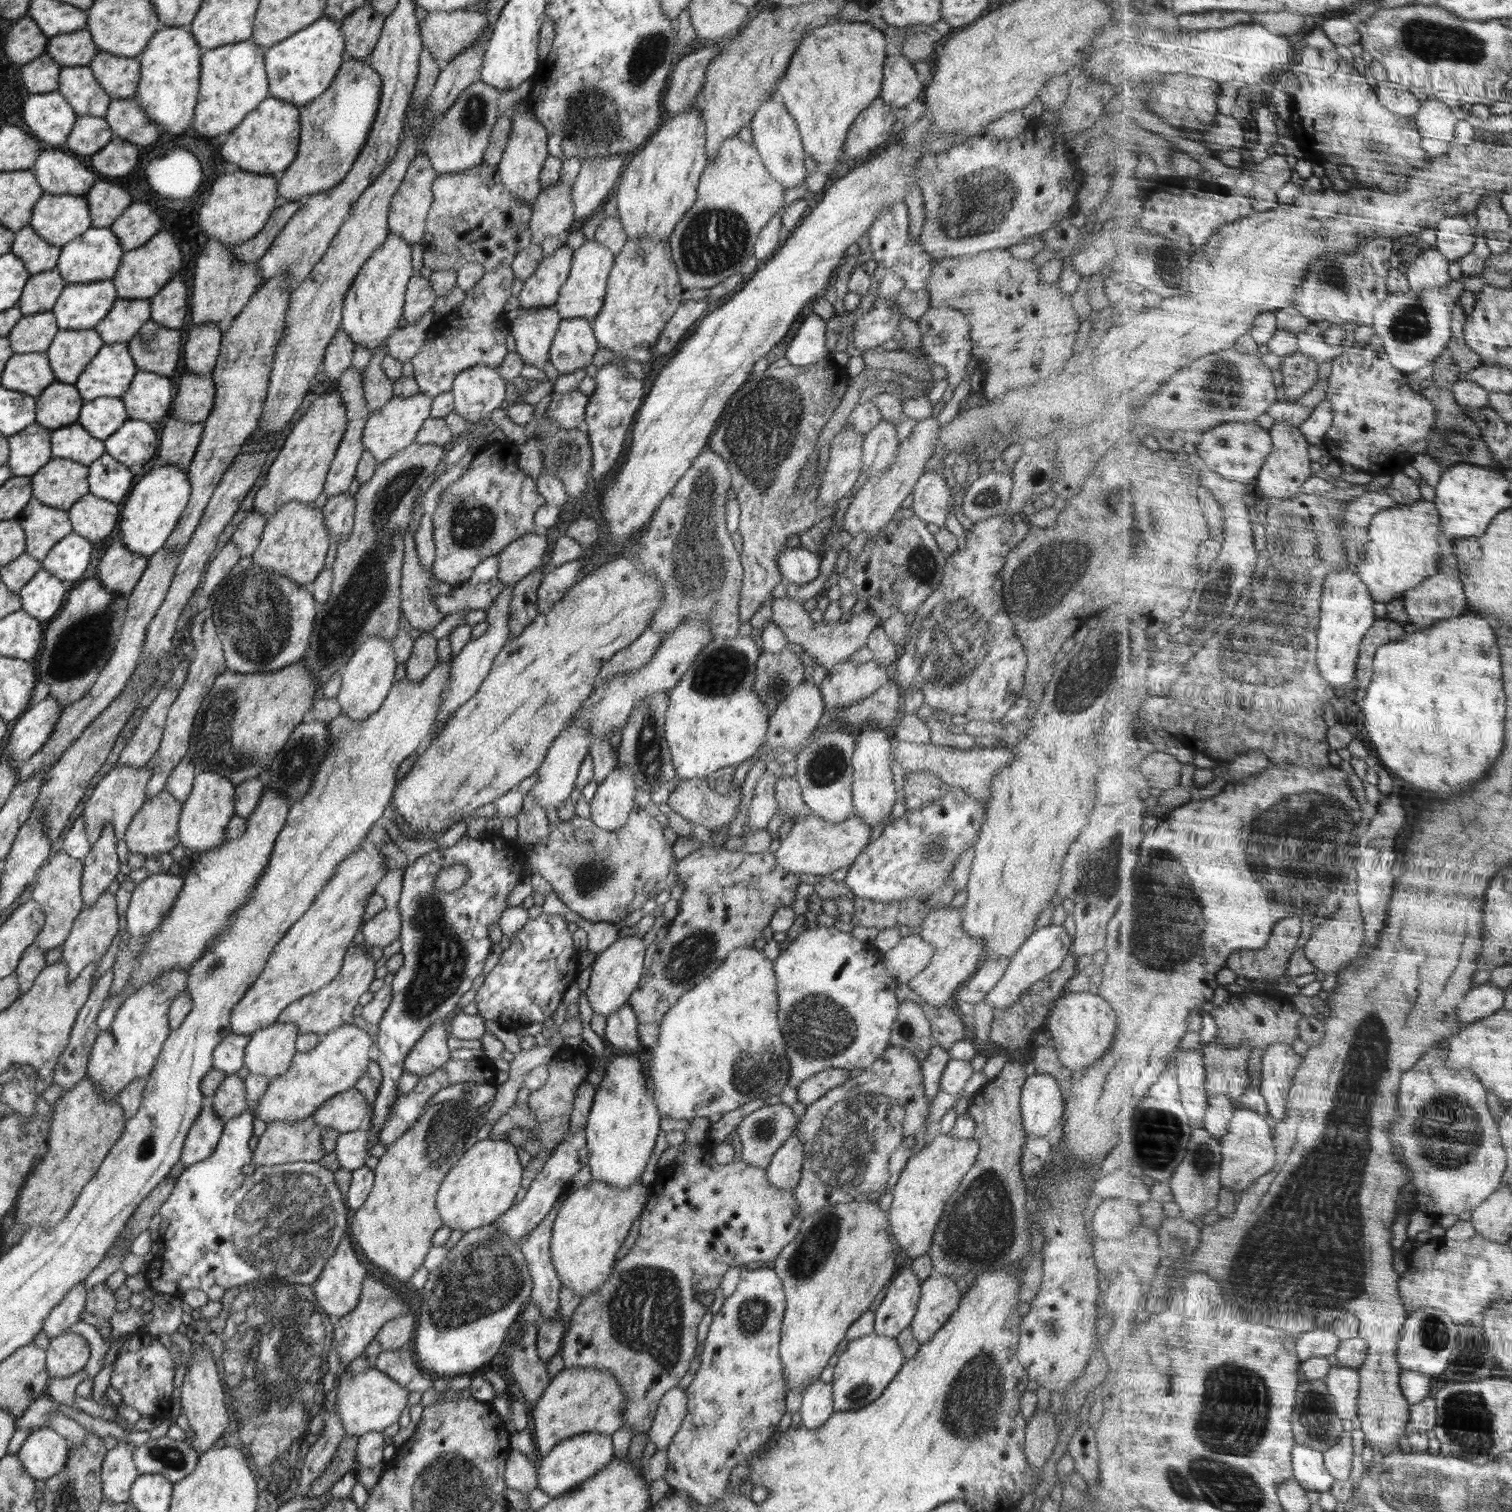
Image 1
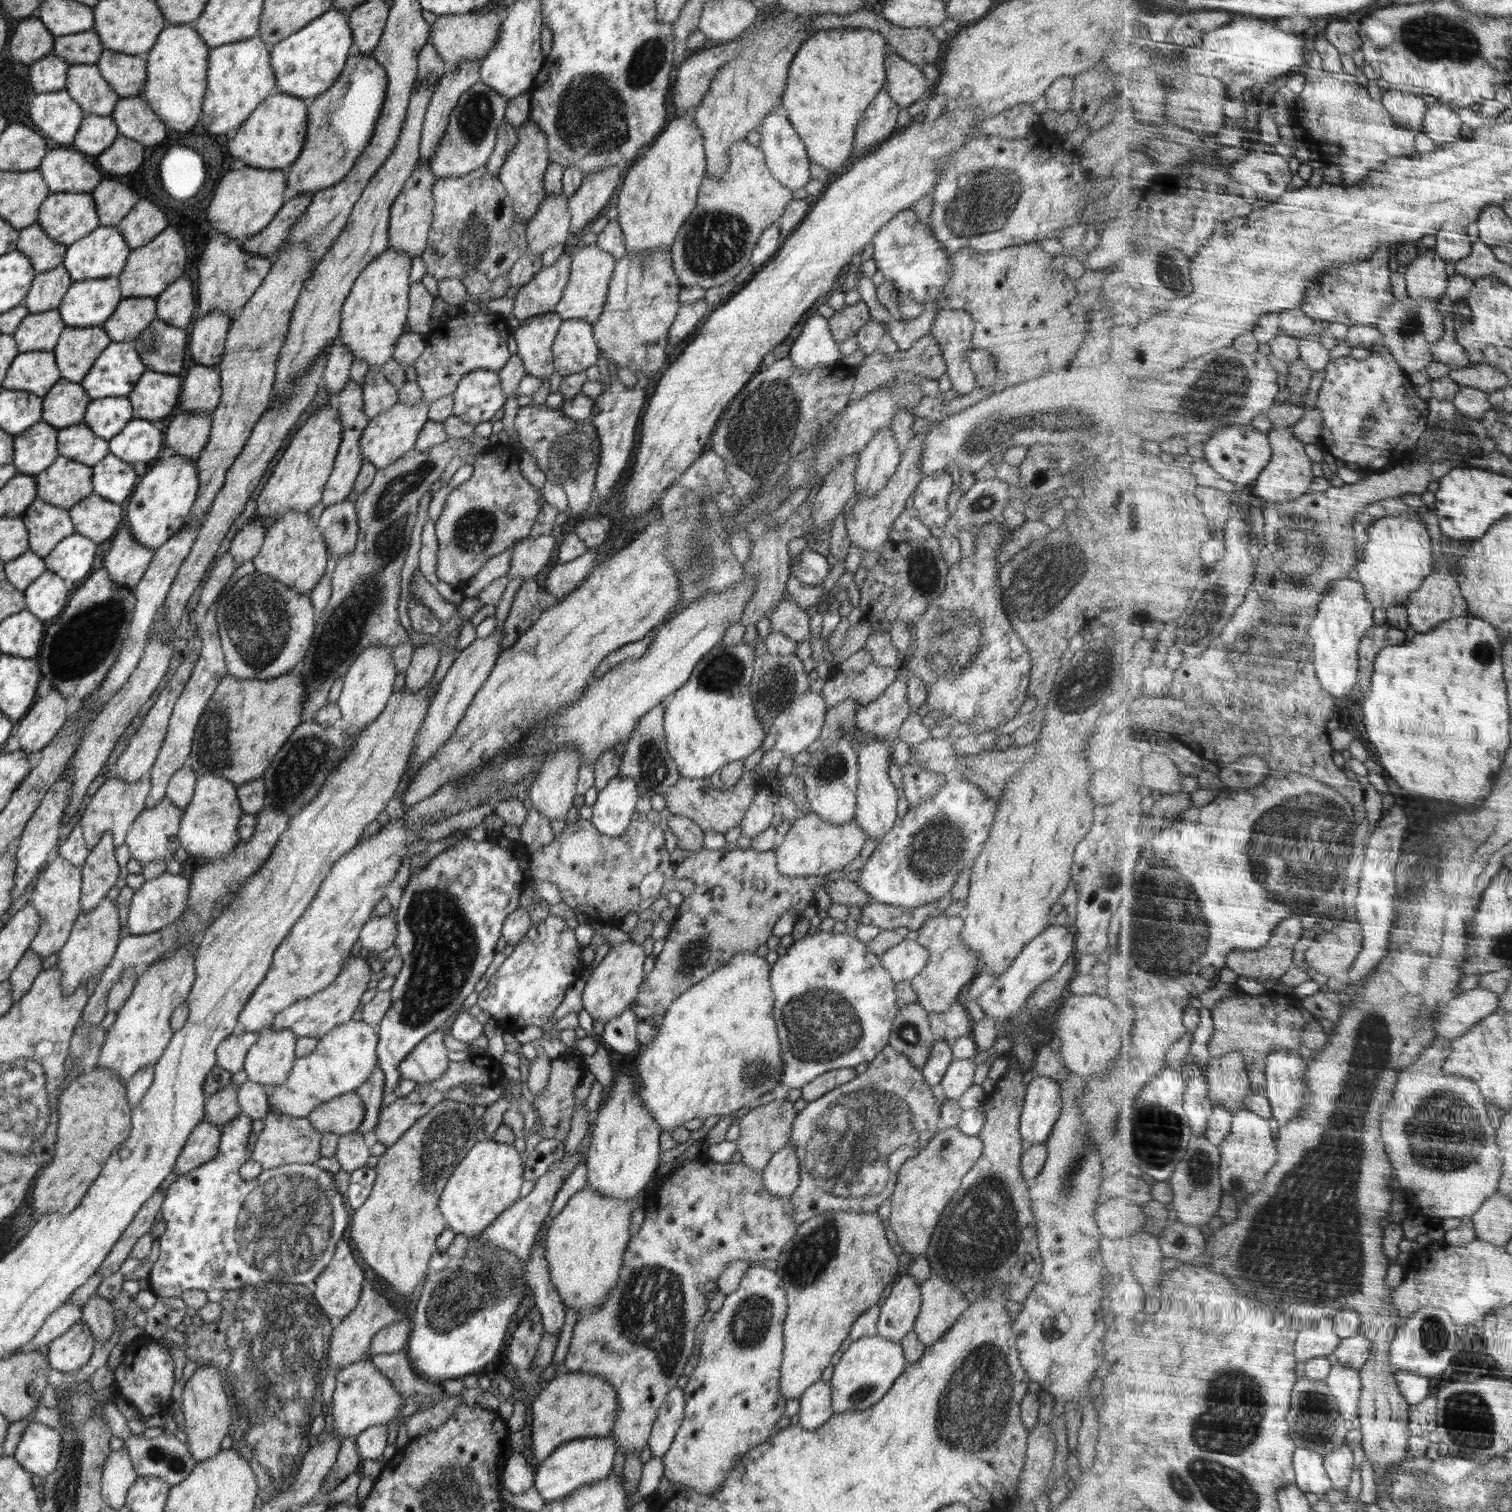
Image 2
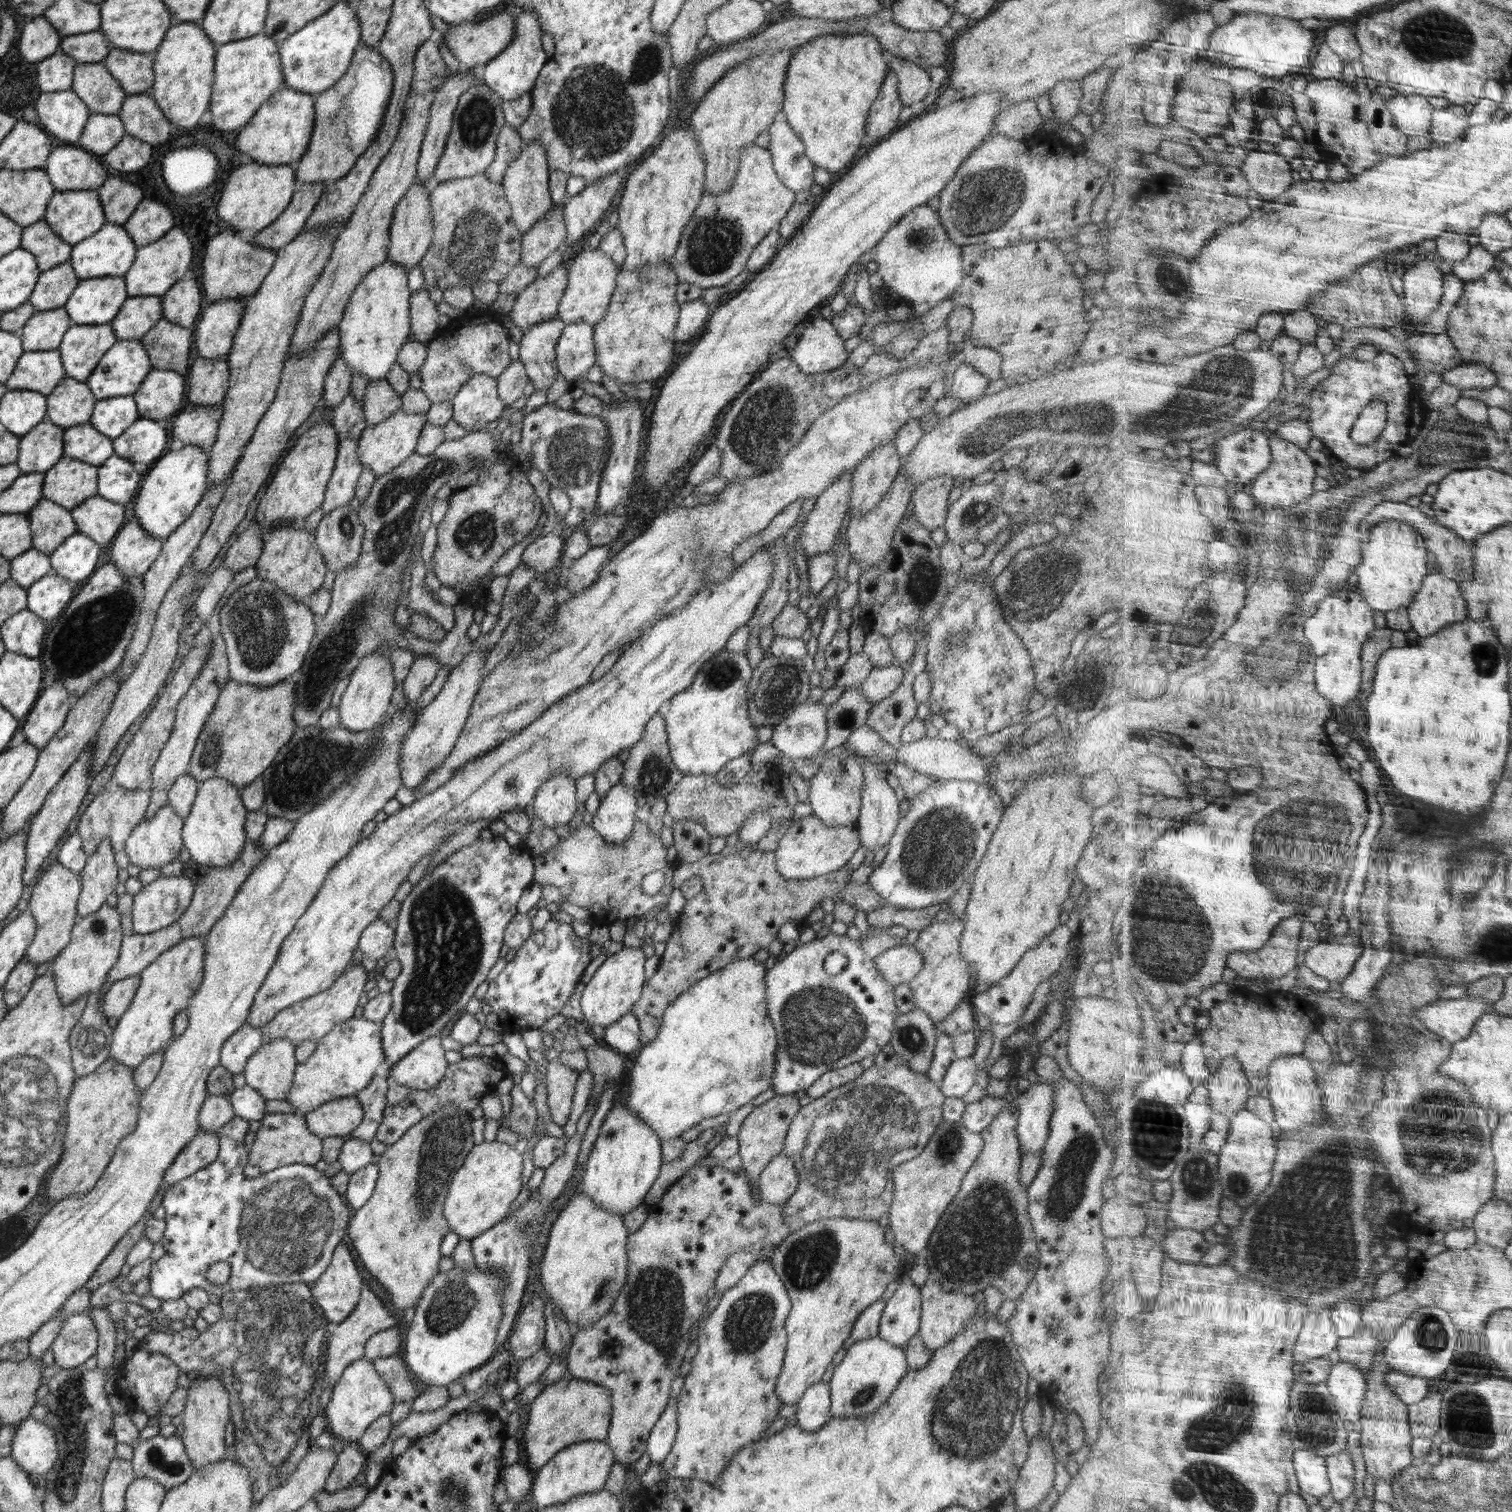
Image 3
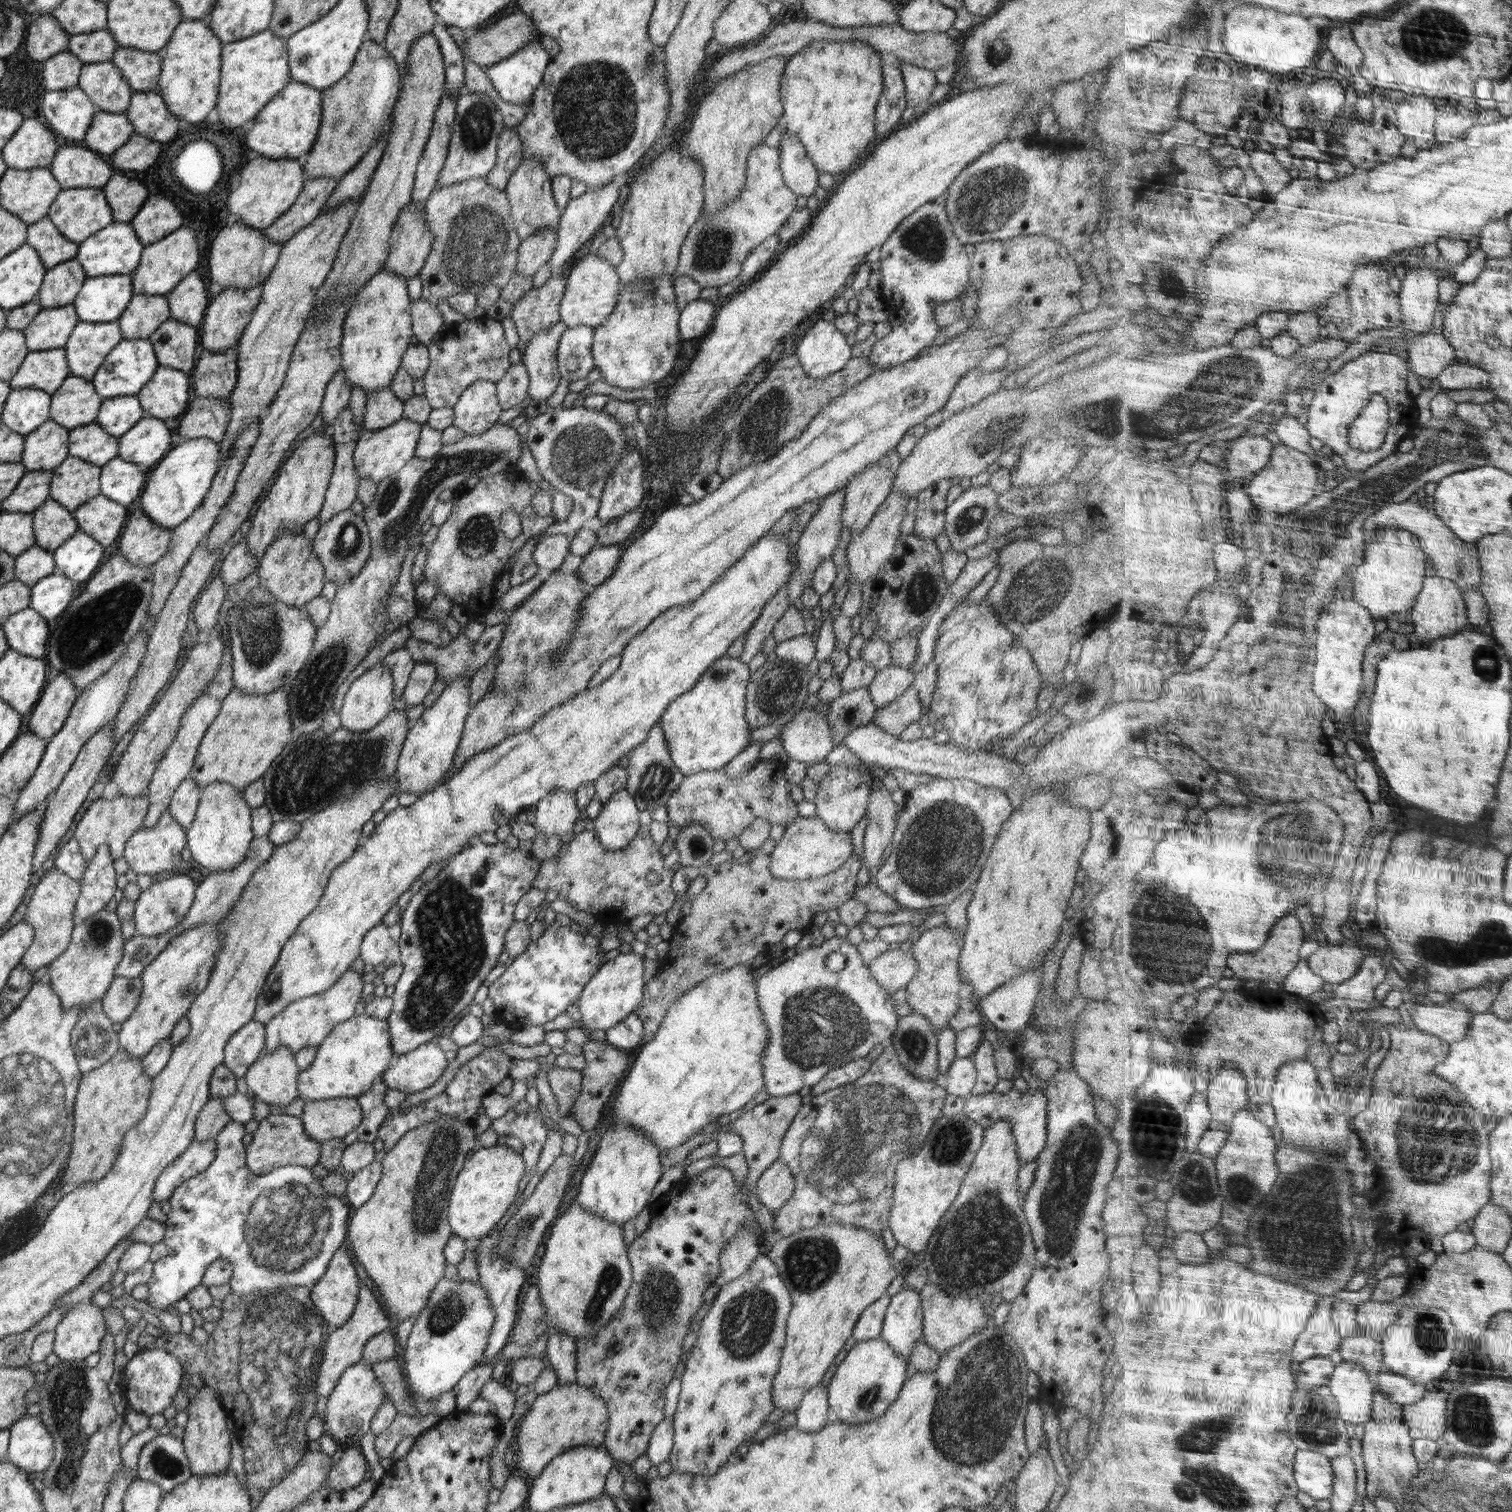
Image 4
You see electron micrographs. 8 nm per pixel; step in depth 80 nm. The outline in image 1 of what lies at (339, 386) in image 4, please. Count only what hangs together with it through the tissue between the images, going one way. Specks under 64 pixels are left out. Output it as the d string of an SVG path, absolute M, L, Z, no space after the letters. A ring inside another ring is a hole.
M340 328L326 347L327 351L323 358L322 367L333 383L333 388L335 388L335 384L344 369L351 365L355 345L355 342L347 336L345 330Z

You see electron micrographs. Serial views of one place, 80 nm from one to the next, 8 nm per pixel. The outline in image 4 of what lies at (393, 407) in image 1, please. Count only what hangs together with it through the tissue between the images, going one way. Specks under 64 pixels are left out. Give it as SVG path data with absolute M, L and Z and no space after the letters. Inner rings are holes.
M405 417L380 430L363 430L353 454L357 475L360 478L366 477L378 484L390 474L398 472L415 456L420 430L420 424L416 424L416 422Z

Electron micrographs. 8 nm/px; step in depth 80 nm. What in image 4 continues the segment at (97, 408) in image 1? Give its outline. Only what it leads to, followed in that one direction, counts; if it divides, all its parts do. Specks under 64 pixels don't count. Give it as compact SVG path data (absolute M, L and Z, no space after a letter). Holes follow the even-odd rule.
M137 395L110 397L101 404L95 423L112 436L121 437L143 418Z

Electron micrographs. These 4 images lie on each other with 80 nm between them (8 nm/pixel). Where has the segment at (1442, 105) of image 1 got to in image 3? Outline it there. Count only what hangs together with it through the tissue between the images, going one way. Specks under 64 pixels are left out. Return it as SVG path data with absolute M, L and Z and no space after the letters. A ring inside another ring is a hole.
M1448 107L1434 111L1432 125L1432 140L1436 144L1454 143L1460 141L1469 132L1471 122L1448 110Z

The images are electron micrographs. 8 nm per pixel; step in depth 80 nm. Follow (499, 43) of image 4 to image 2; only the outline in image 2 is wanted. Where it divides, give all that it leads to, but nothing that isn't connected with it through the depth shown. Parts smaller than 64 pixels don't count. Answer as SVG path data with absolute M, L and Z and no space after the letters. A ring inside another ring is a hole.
M495 12L437 15L436 21L430 27L428 43L431 43L448 68L457 72L459 64L464 60L478 59L481 62L497 41L500 27L500 18Z

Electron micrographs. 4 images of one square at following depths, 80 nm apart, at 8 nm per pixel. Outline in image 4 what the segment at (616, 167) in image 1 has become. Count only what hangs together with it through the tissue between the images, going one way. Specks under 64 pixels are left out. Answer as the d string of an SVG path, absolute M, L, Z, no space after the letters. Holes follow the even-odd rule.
M608 184L598 190L588 190L586 193L572 197L566 211L561 215L559 227L557 229L557 245L553 255L549 260L551 264L551 276L562 275L564 264L568 262L574 253L580 250L580 247L590 238L593 238L600 232L602 226L608 224L612 216L614 204L620 196L619 187L617 184Z

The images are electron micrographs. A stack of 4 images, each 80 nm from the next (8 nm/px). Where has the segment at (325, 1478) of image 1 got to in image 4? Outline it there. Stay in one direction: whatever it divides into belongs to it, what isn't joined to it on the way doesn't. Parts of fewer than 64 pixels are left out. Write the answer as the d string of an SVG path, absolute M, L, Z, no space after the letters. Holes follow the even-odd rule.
M348 1446L343 1453L344 1456L331 1467L325 1482L325 1486L336 1492L358 1486L364 1480L364 1472L368 1469L363 1453L356 1447Z

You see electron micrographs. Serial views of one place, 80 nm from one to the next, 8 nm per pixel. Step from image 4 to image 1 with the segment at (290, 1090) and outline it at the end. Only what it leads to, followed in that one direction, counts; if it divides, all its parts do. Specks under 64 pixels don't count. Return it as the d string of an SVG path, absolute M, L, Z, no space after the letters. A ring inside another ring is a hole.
M276 1021L275 1023L269 1024L264 1028L259 1028L255 1030L251 1035L249 1035L250 1040L245 1046L245 1053L243 1058L243 1063L246 1064L250 1073L254 1075L264 1075L268 1080L276 1078L277 1076L283 1075L290 1066L292 1057L296 1050L296 1039L297 1028L291 1022L281 1022Z

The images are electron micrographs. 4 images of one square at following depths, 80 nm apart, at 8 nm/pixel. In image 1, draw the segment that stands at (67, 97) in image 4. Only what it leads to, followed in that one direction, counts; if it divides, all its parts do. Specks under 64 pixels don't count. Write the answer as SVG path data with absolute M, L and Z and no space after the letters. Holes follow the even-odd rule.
M56 90L29 98L24 102L23 118L32 136L47 145L66 143L78 116L64 96Z

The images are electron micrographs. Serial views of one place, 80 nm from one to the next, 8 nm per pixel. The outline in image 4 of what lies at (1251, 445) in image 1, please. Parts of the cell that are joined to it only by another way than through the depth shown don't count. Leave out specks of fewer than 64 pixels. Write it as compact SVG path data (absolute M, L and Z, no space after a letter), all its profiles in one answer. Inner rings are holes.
M1241 436L1231 440L1231 447L1223 467L1227 470L1229 479L1252 479L1259 472L1265 470L1271 464L1273 452L1276 450L1276 444L1268 440L1267 436Z

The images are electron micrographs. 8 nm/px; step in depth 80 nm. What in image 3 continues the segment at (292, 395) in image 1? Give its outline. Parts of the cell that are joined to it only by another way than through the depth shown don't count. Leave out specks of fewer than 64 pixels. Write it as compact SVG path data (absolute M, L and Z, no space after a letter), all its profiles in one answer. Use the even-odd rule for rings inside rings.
M428 39L416 51L411 89L403 109L401 127L396 141L386 157L380 161L376 172L372 174L370 183L347 220L346 226L339 230L322 276L318 278L310 294L306 295L296 330L292 335L288 357L290 354L299 354L301 350L310 348L329 330L338 326L344 309L354 294L355 288L362 282L362 278L367 276L372 268L387 260L390 242L389 228L392 225L394 210L416 180L417 163L422 142L426 136L429 110L436 93L448 75L447 64L439 50L440 47Z

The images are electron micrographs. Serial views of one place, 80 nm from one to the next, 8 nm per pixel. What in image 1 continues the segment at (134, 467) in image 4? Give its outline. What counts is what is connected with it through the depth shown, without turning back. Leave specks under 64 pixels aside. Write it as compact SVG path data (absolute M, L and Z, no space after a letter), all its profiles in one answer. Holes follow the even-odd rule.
M104 453L87 467L90 493L117 505L121 505L126 500L134 476L125 464Z

